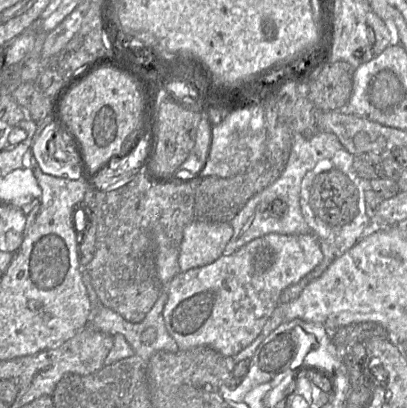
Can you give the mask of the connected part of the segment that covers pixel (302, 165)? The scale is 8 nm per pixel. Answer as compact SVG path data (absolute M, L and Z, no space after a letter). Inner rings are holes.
M330 132L294 135L291 152L281 175L273 183L252 197L230 221L233 235L227 243L223 254L231 255L250 241L269 233L285 235L311 234L312 230L304 220L300 207L302 179L318 162L330 160L340 149L344 149L342 144L337 136Z

